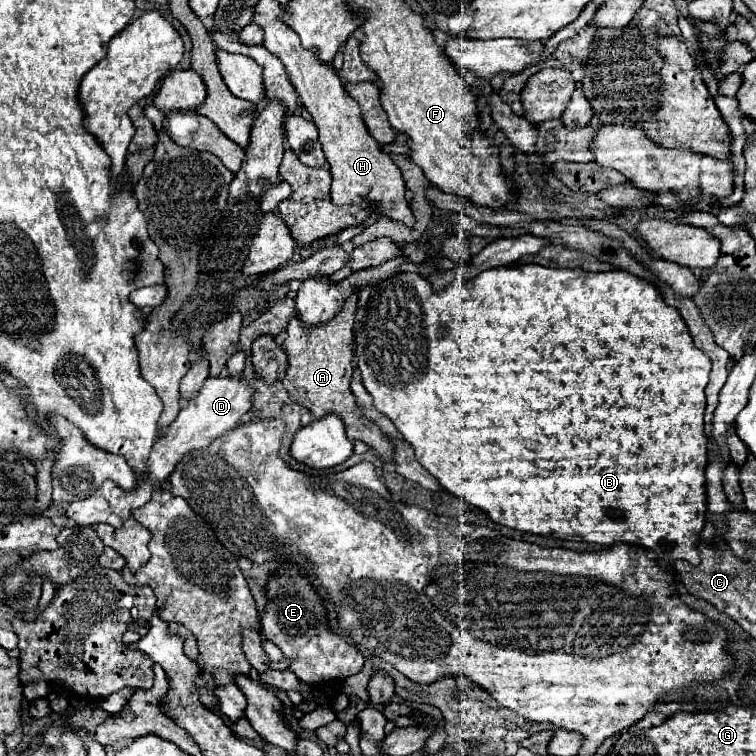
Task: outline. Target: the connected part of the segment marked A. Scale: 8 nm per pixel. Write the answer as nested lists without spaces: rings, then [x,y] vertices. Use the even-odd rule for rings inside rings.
[[[352,293],[338,315],[330,319],[328,323],[318,323],[312,327],[306,327],[298,315],[294,315],[286,329],[286,339],[282,343],[282,349],[288,355],[288,371],[282,379],[284,389],[288,391],[292,401],[298,401],[302,407],[310,409],[314,419],[322,417],[324,413],[336,413],[346,423],[348,437],[360,439],[366,445],[370,445],[382,461],[392,459],[392,445],[380,431],[380,427],[374,427],[370,419],[366,419],[356,405],[356,399],[350,391],[350,379],[352,379],[352,325],[356,315],[356,303],[358,293]]]

